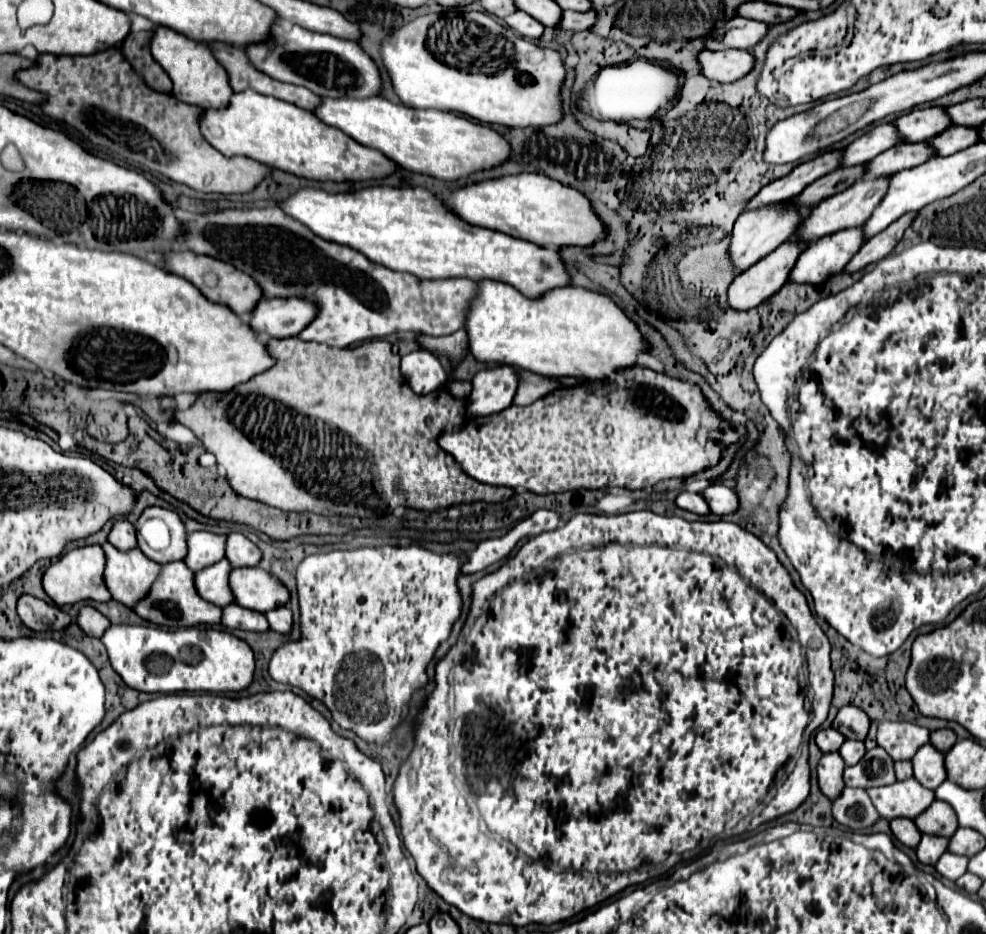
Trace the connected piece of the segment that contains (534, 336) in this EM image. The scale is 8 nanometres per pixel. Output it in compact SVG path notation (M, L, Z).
M484 280L478 284L478 288L478 298L472 302L466 320L466 330L470 334L470 352L478 362L502 362L550 378L574 376L586 380L610 380L618 370L636 366L640 354L650 352L650 344L644 340L638 326L606 294L598 294L578 286L566 286L550 290L538 300L528 300L516 288L504 282Z

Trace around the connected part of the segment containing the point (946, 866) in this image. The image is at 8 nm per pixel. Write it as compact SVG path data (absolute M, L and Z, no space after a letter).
M944 852L936 864L936 870L948 880L958 880L966 872L966 866L968 866L968 858L956 856L952 852Z

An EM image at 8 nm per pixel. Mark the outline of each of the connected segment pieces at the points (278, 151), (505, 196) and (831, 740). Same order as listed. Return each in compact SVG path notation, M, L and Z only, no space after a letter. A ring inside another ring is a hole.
M246 90L232 96L232 102L224 110L208 110L200 128L204 138L220 150L224 156L246 156L258 160L270 168L282 172L318 180L318 182L362 182L362 180L382 180L396 172L396 162L374 148L366 148L352 140L338 128L324 124L316 114L296 108L284 100L272 96L262 96L258 92Z
M516 174L498 180L486 180L450 192L446 206L466 222L504 232L508 236L534 242L538 246L554 244L566 246L592 246L606 238L606 226L594 212L590 200L578 190L564 186L544 174Z
M828 728L828 730L820 730L816 734L816 744L818 748L826 754L826 752L838 752L840 746L844 744L844 736L840 732L836 732L834 728Z

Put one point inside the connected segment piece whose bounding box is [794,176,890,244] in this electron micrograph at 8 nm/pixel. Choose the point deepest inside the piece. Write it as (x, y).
(854, 206)

